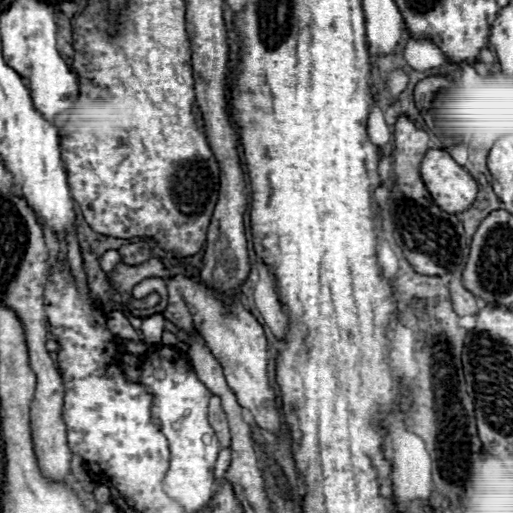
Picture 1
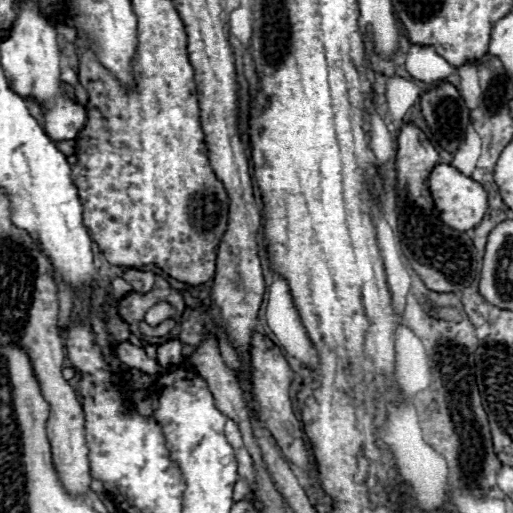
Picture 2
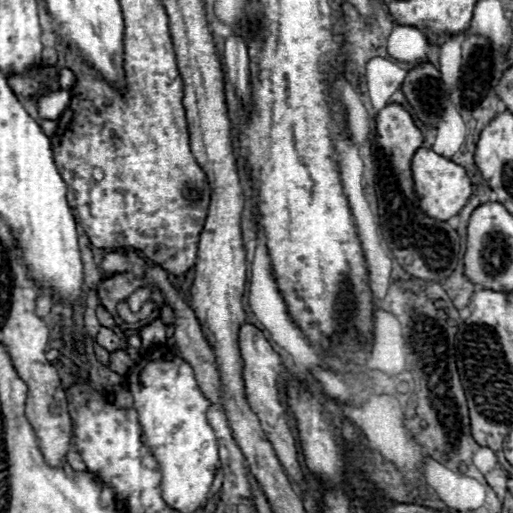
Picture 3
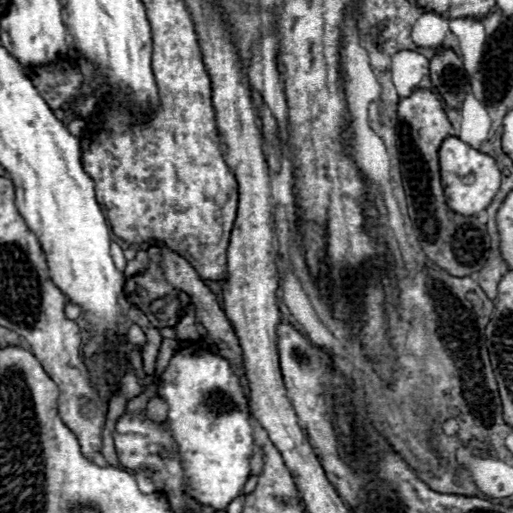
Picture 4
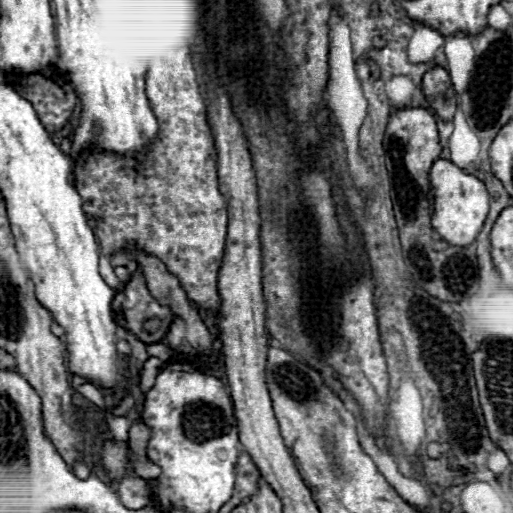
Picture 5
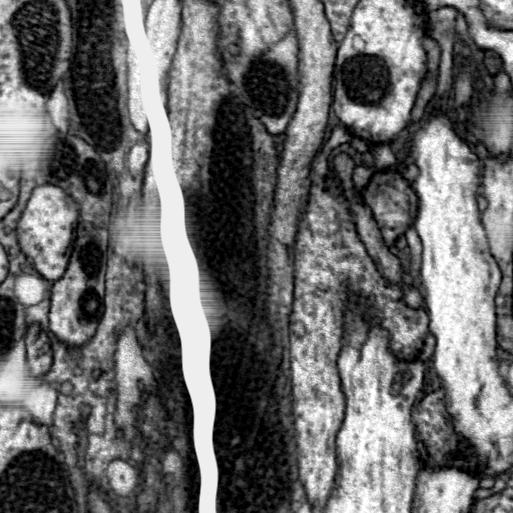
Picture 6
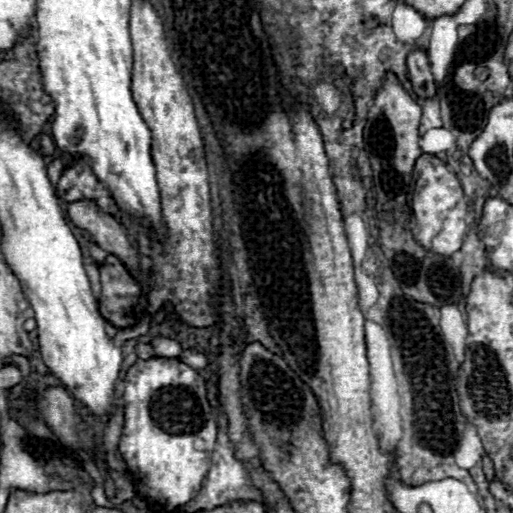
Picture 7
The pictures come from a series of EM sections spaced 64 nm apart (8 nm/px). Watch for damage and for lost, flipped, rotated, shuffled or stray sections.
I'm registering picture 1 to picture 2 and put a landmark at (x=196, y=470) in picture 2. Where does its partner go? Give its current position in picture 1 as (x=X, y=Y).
(x=178, y=446)

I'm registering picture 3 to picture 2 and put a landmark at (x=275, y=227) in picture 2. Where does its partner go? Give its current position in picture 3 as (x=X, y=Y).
(x=257, y=211)

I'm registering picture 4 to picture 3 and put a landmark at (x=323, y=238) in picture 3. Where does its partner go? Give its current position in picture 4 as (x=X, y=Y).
(x=352, y=232)

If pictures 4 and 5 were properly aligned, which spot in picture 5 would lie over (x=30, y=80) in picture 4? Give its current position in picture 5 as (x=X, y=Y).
(x=22, y=95)

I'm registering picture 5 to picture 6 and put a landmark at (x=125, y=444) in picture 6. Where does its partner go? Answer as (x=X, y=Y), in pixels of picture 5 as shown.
(x=332, y=15)

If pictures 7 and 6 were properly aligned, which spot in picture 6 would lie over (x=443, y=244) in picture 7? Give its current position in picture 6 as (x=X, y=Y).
(x=50, y=190)

